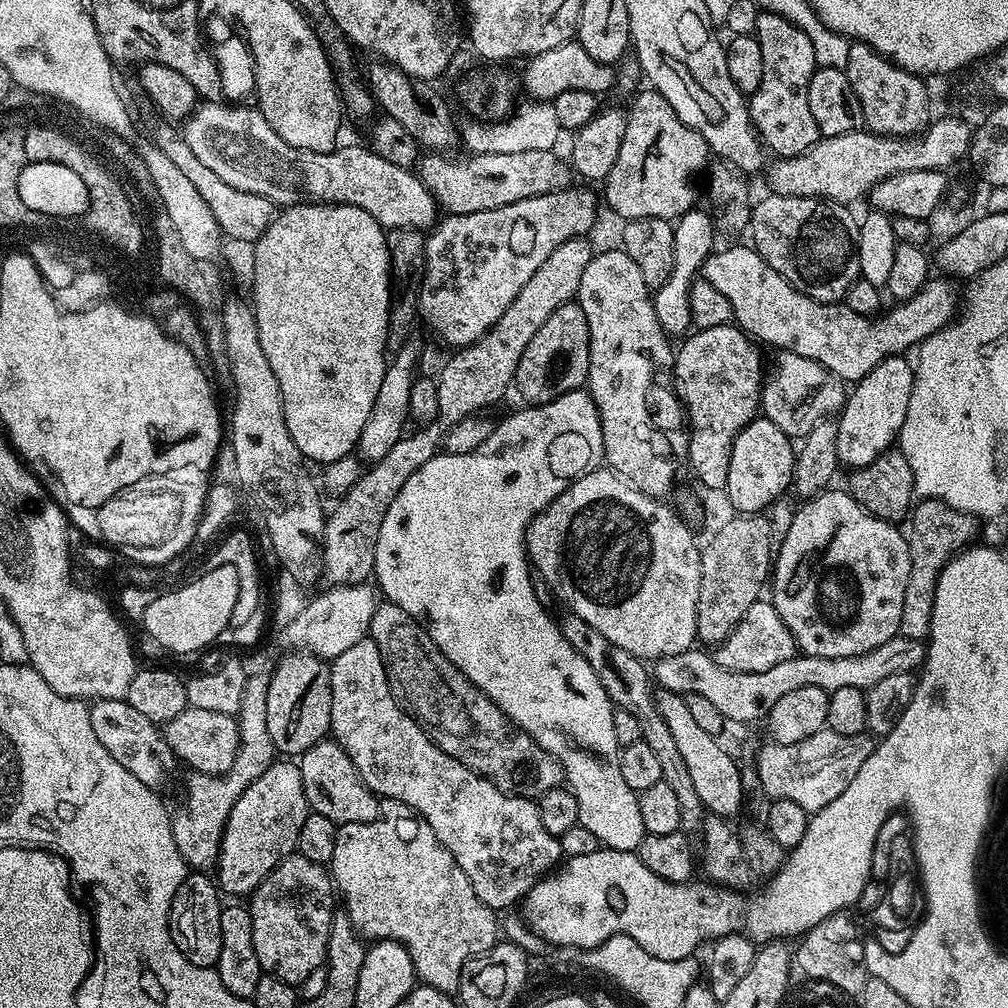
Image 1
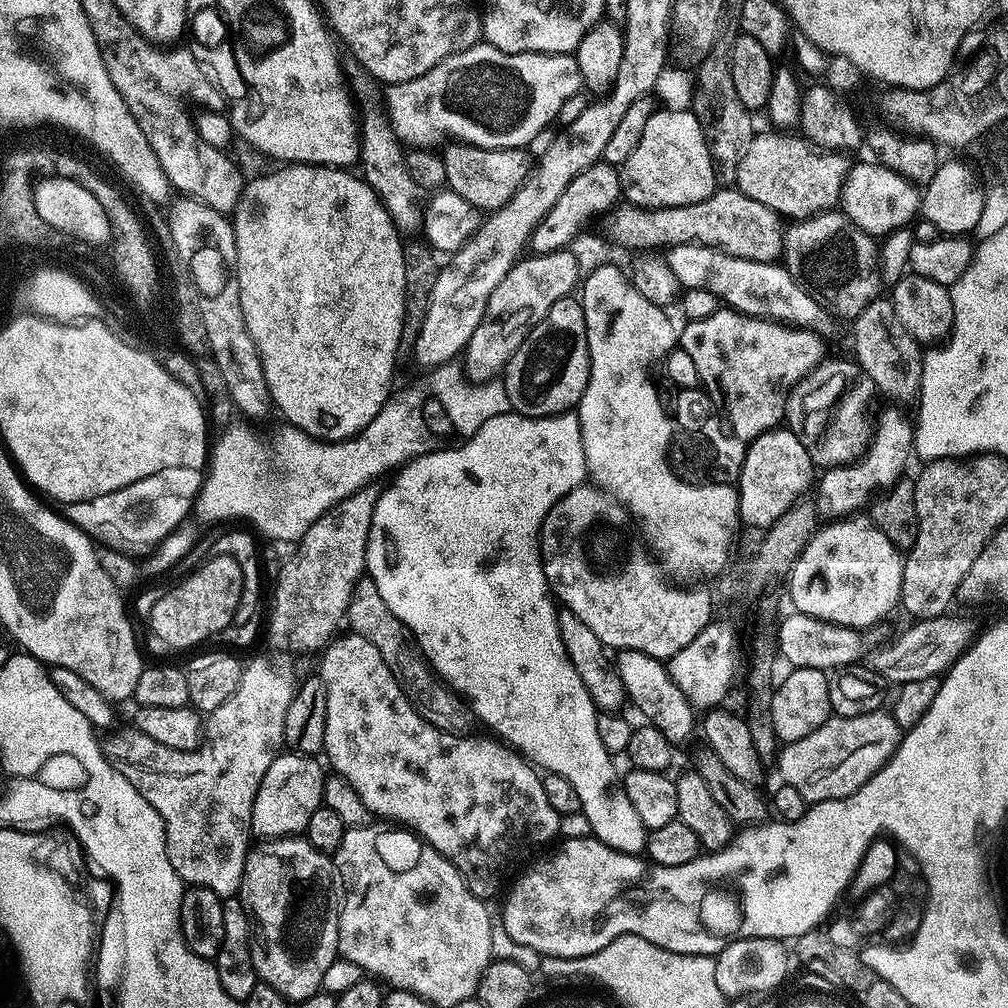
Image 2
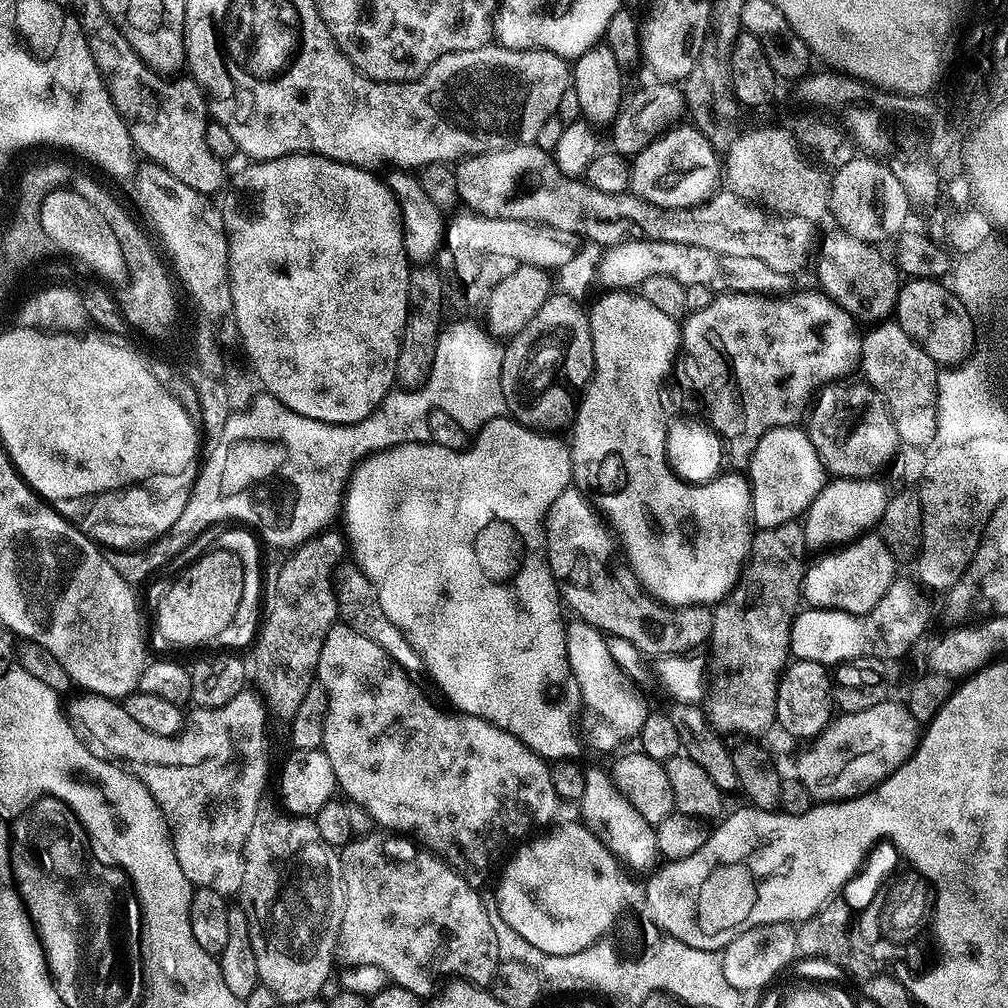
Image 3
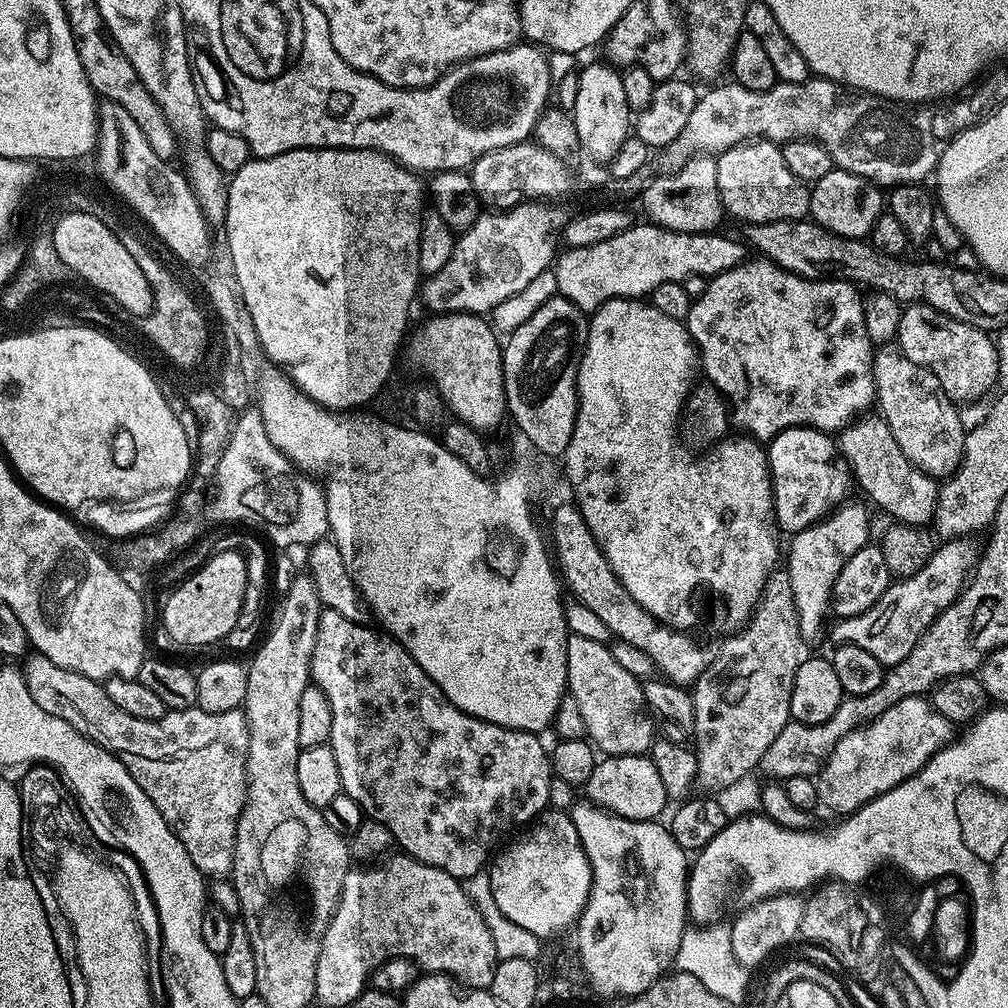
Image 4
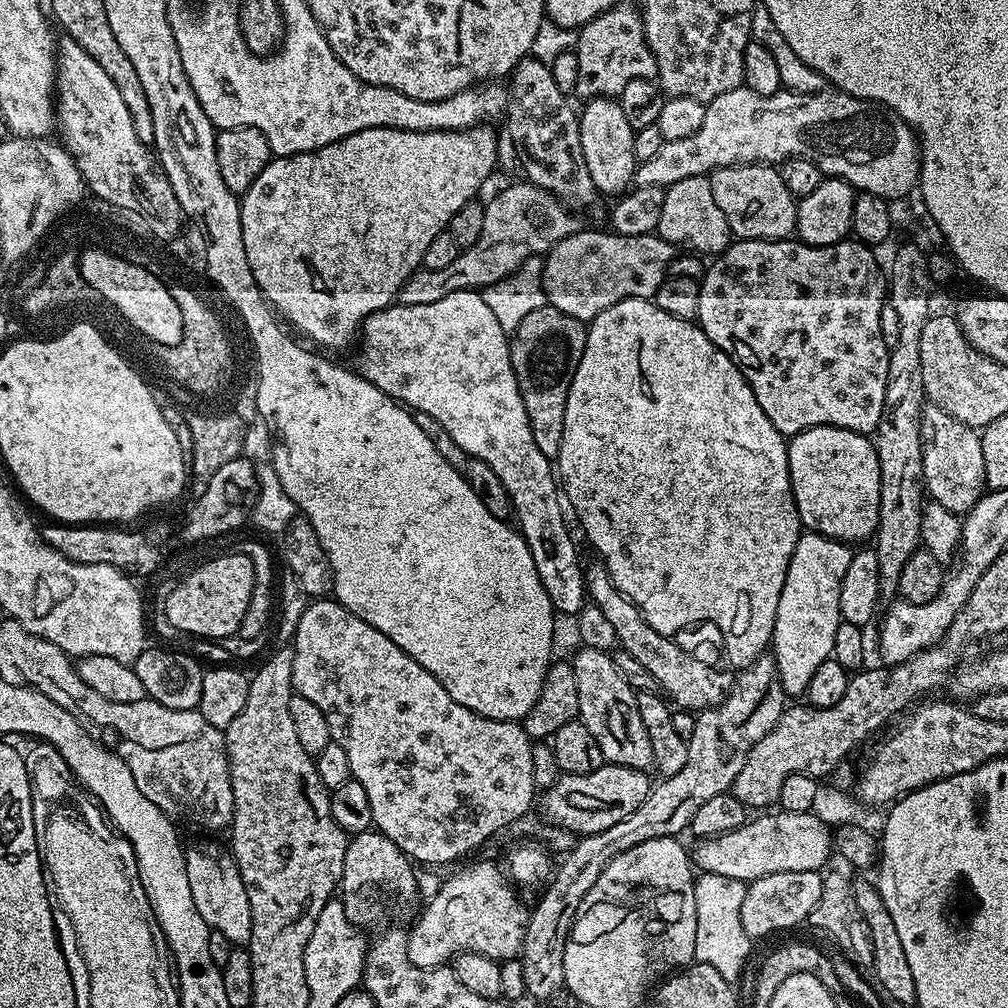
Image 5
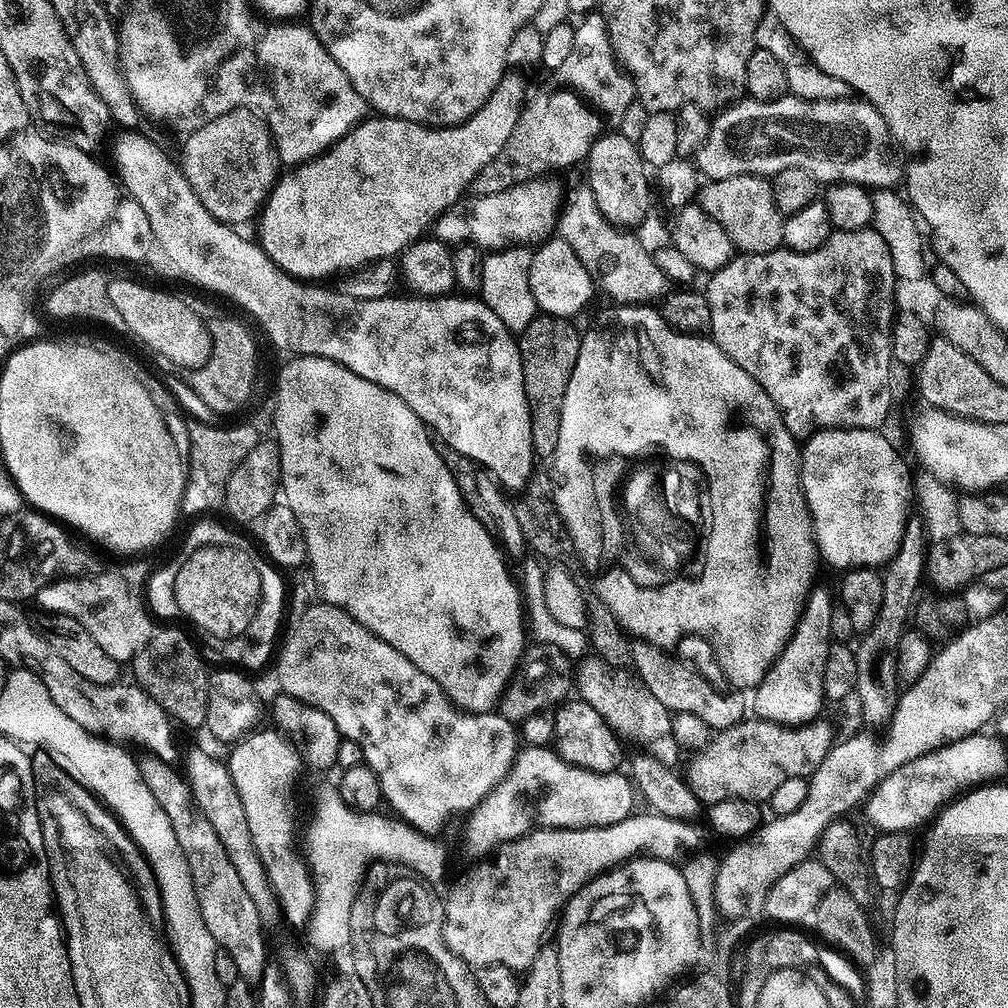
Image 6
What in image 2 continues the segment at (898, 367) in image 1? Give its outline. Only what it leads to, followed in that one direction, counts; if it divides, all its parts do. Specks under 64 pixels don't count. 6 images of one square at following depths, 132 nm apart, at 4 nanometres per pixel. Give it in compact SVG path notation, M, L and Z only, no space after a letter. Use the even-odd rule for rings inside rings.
M884 408L880 413L875 413L874 427L870 432L870 439L862 453L862 455L853 460L849 464L839 464L836 468L827 469L823 473L824 476L815 485L816 493L814 499L816 501L816 511L821 517L824 518L843 518L850 516L861 511L860 508L869 503L873 499L874 494L879 493L881 490L887 489L889 486L896 483L905 475L904 467L908 464L908 455L911 457L914 452L914 424L908 416L900 408Z

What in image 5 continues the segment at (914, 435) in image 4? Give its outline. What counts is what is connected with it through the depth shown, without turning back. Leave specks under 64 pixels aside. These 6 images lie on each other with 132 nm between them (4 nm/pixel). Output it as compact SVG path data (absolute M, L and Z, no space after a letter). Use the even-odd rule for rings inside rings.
M925 403L920 410L920 437L927 495L935 503L946 506L946 510L957 514L968 513L986 491L980 432L958 422L958 418L950 418L946 410Z

